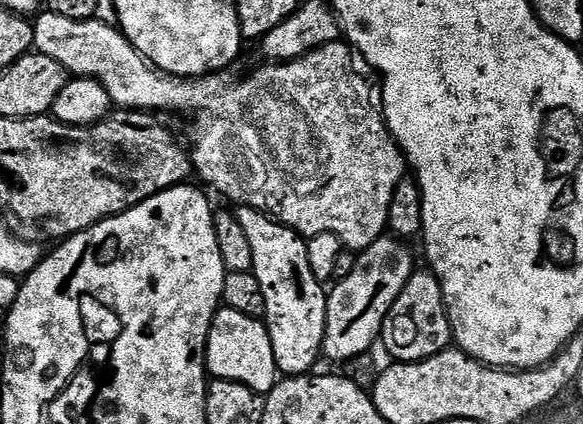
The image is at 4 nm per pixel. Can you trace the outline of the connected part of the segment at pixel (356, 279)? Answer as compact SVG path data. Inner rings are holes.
M392 234L378 238L371 247L357 256L355 270L347 278L336 281L328 289L327 326L325 327L324 359L344 362L368 353L378 343L381 327L385 325L395 298L403 294L403 286L412 278L413 252L404 239Z

